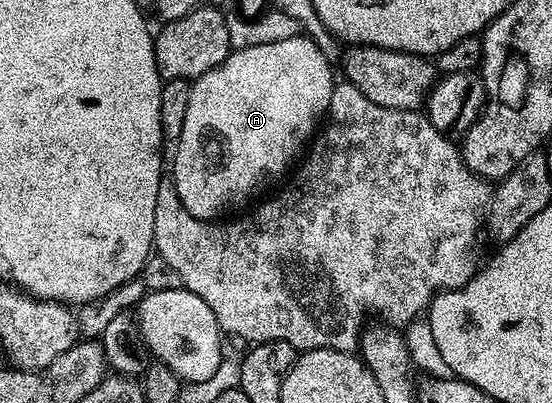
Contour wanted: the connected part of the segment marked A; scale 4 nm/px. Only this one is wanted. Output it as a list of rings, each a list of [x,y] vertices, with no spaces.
[[[297,35],[278,43],[237,49],[229,53],[221,65],[191,82],[190,107],[186,107],[186,123],[182,123],[182,135],[174,145],[176,158],[172,161],[170,174],[172,186],[178,191],[178,199],[182,199],[182,207],[198,219],[216,221],[228,215],[223,213],[246,204],[267,185],[280,180],[283,182],[327,114],[334,88],[332,71],[333,66],[323,57],[311,37]]]

